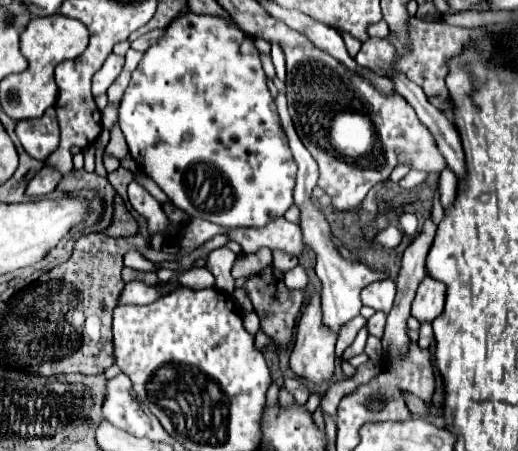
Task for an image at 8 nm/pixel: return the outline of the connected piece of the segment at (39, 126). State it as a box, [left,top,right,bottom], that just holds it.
[16,109,60,161]

